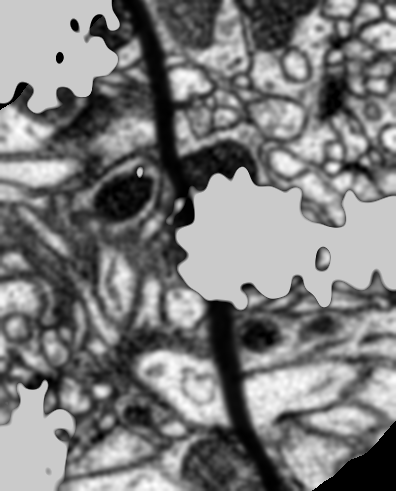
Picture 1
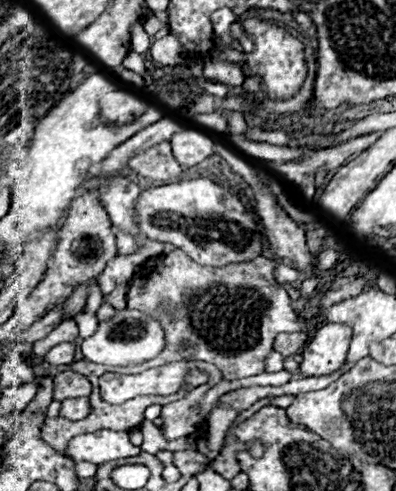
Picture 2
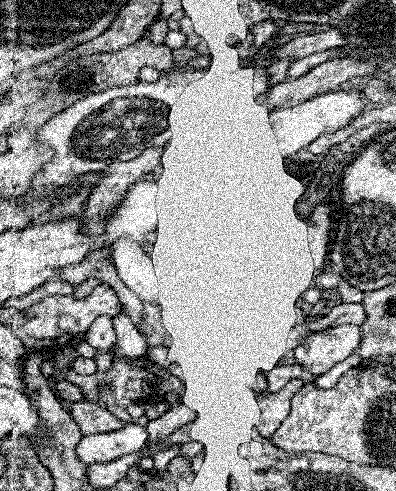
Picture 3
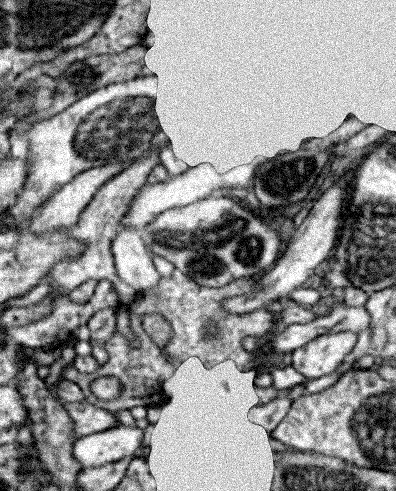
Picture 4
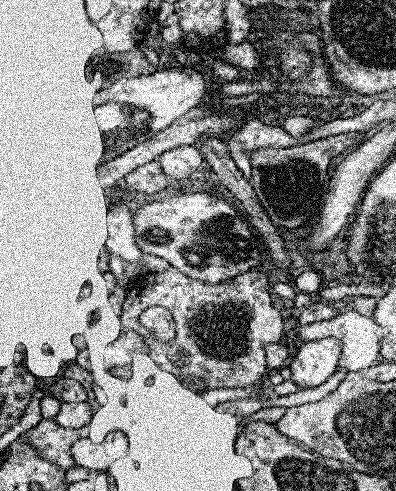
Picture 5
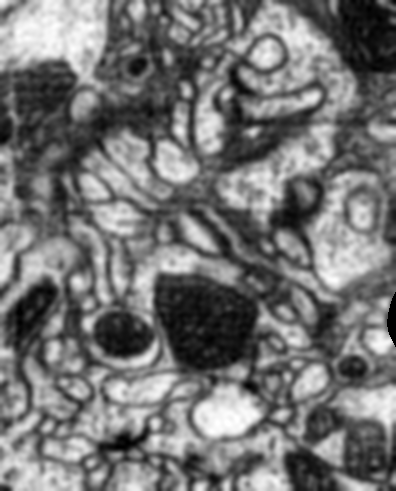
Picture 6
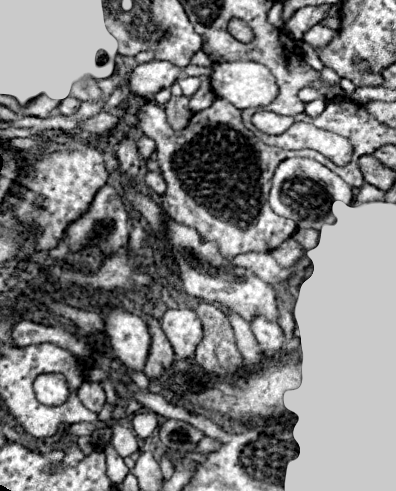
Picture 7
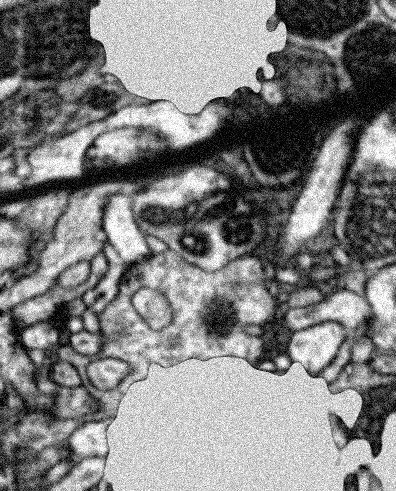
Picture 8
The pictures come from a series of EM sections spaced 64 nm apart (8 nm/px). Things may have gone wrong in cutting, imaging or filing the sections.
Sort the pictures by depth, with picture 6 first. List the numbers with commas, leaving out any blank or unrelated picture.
6, 7, 1, 2, 5, 8, 4, 3

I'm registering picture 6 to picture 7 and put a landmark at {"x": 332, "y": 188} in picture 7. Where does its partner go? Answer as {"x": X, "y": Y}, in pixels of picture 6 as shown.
{"x": 102, "y": 356}

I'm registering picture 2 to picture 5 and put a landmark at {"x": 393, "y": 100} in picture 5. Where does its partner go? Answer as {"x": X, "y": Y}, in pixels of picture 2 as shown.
{"x": 385, "y": 111}

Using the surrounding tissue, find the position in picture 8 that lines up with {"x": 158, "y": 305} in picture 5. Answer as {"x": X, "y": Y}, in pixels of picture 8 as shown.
{"x": 153, "y": 286}

